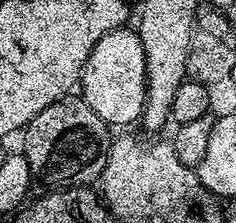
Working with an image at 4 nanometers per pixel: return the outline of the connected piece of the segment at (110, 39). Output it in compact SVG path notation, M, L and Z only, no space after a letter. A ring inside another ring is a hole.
M123 26L114 28L92 50L82 71L80 95L100 114L104 123L111 126L130 124L143 115L146 102L145 48L137 31ZM82 88L82 89L81 89Z

